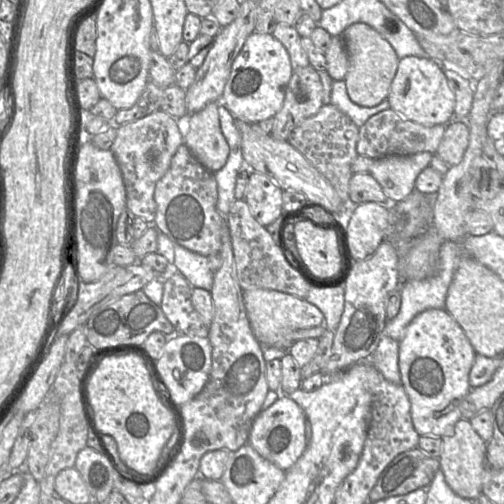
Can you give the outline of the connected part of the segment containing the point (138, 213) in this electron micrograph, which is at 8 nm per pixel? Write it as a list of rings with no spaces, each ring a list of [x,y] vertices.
[[[161,109],[117,127],[110,150],[122,173],[126,189],[126,207],[135,217],[142,218],[148,224],[153,224],[156,216],[156,183],[169,169],[173,155],[184,143],[184,136],[185,127],[182,122]]]

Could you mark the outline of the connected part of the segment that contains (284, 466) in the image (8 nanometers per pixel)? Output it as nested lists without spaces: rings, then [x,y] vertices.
[[[281,396],[267,409],[262,409],[253,421],[248,443],[263,458],[282,470],[288,470],[307,446],[306,417],[301,407],[289,396]]]

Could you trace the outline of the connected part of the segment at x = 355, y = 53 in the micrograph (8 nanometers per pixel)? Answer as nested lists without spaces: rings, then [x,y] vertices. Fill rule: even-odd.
[[[354,23],[342,35],[348,53],[346,89],[351,101],[359,106],[374,107],[387,99],[399,58],[393,47],[374,28],[365,23]]]

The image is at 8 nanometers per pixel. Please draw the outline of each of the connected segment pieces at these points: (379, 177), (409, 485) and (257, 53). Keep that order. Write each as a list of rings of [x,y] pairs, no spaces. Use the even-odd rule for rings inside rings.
[[[419,152],[406,156],[385,156],[374,159],[369,173],[380,184],[388,201],[398,202],[415,189],[419,173],[429,166],[434,154]]]
[[[418,446],[398,454],[381,472],[368,495],[368,502],[376,502],[392,496],[404,495],[418,488],[429,486],[440,469],[439,457],[426,454]]]
[[[252,32],[234,59],[221,103],[236,120],[255,123],[273,118],[283,105],[293,69],[283,44],[272,34]]]

